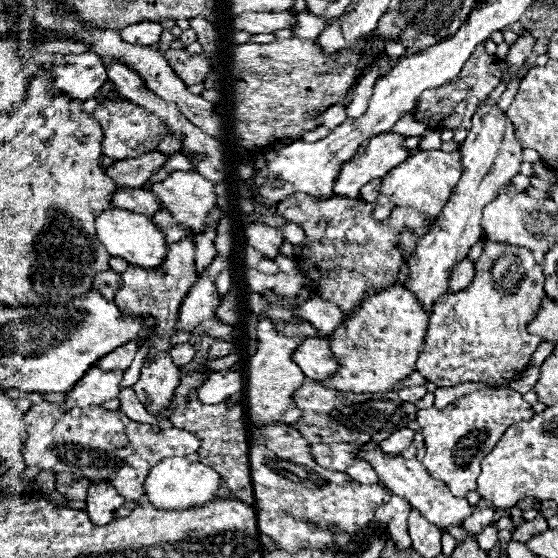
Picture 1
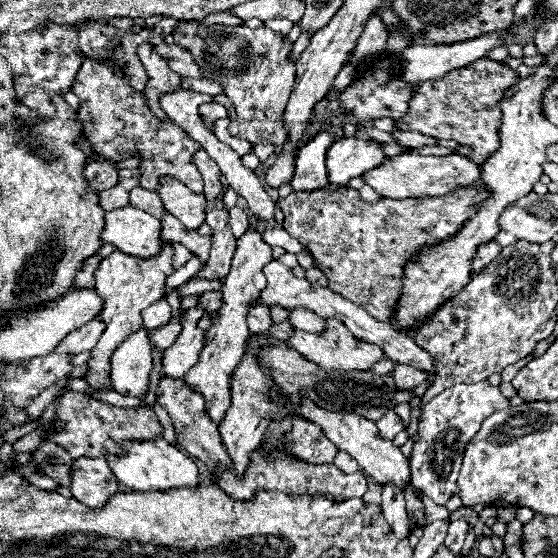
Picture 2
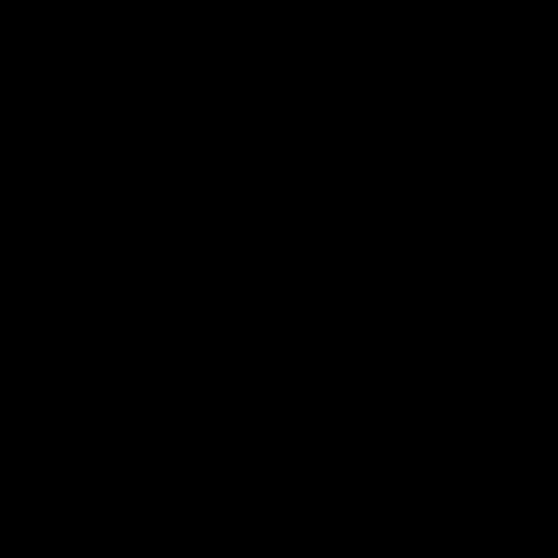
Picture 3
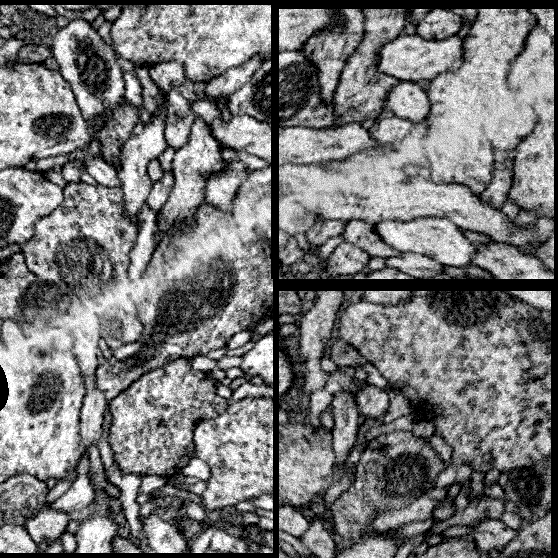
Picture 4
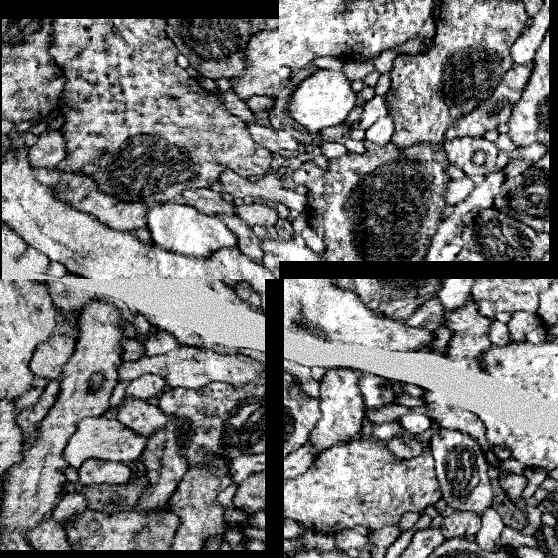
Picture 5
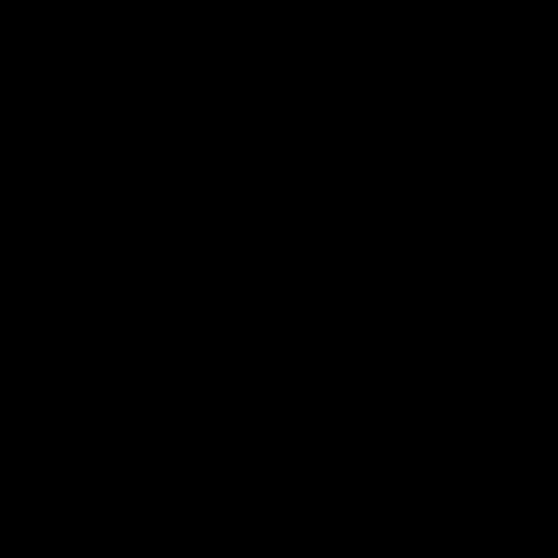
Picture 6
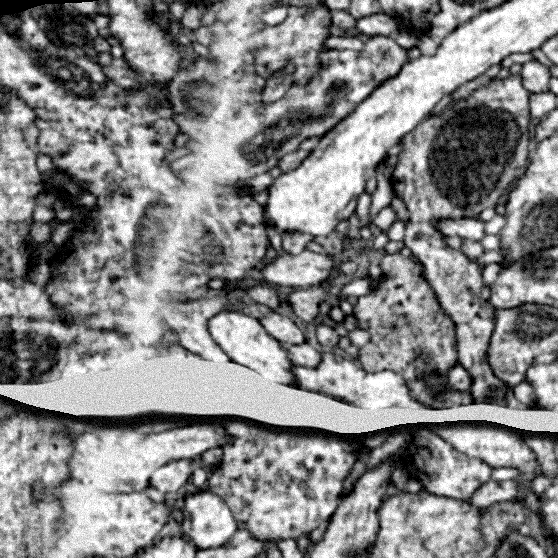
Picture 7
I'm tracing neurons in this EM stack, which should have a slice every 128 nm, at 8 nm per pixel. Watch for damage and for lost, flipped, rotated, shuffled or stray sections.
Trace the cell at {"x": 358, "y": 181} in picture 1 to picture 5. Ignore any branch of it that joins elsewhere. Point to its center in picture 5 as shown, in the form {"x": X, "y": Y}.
{"x": 323, "y": 101}

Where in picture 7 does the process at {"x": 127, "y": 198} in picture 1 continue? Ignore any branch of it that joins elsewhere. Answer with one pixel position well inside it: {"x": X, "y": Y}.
{"x": 264, "y": 295}

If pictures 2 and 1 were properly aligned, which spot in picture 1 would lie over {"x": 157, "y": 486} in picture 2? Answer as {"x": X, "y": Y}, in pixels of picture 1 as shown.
{"x": 169, "y": 491}

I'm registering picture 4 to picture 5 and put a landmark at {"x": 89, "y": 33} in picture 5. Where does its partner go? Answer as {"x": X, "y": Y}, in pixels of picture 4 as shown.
{"x": 533, "y": 437}

